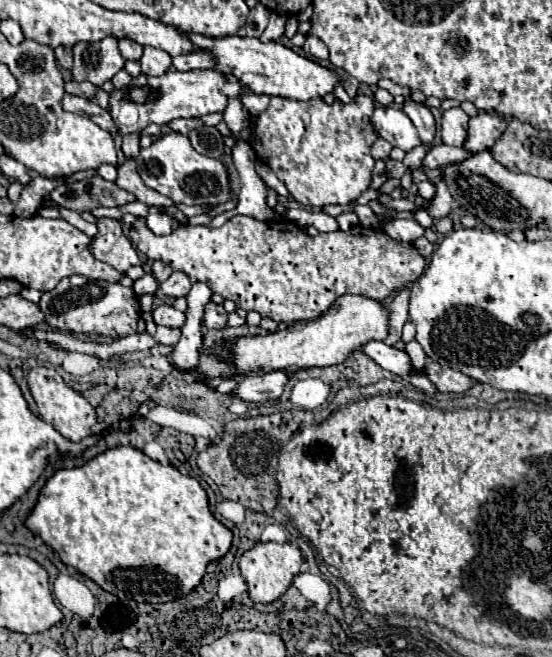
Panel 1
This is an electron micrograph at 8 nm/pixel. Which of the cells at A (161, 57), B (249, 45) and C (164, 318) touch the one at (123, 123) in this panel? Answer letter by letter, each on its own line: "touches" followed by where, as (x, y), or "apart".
A: touches (156, 75)
B: touches (232, 75)
C: apart

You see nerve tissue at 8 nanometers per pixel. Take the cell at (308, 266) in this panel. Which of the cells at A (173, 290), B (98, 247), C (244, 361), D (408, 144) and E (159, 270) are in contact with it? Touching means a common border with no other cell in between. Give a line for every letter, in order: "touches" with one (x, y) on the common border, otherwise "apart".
A: touches (184, 273)
B: touches (135, 246)
C: touches (334, 302)
D: apart
E: touches (166, 263)

